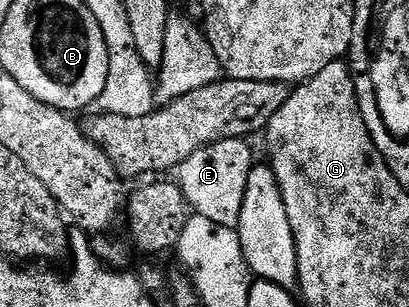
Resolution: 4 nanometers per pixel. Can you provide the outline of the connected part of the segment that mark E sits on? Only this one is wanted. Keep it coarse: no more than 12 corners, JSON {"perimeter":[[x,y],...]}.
{"perimeter":[[227,138],[177,168],[189,208],[235,230],[254,166]]}

